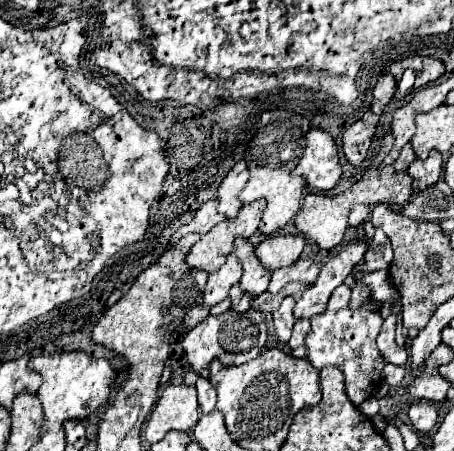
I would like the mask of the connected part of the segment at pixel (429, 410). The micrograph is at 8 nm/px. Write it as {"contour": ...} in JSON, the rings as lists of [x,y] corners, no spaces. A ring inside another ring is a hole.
{"contour":[[[416,401],[410,405],[408,417],[410,417],[410,423],[416,431],[428,433],[438,421],[438,407],[430,401]]]}

